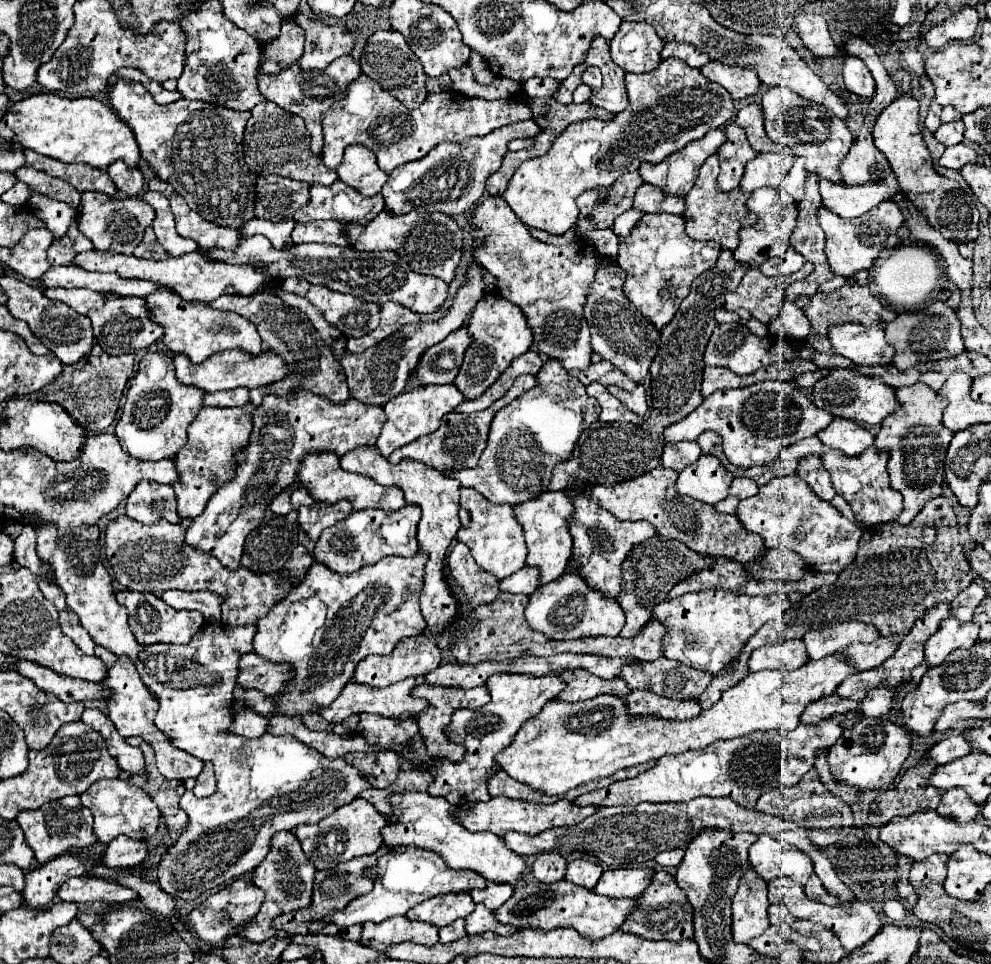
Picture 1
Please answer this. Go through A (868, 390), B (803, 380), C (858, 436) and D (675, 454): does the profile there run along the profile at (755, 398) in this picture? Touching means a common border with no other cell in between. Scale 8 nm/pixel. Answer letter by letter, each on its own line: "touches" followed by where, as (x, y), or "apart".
A: touches (819, 407)
B: touches (799, 386)
C: touches (825, 427)
D: touches (680, 441)

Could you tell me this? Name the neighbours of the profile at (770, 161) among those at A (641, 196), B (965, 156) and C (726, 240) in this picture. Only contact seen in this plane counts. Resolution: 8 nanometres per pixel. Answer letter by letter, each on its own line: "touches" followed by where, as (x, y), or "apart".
A: apart
B: apart
C: touches (744, 191)

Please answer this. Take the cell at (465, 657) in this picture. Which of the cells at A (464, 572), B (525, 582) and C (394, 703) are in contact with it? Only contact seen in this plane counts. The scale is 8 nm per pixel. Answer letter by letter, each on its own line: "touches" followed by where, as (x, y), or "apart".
A: touches (488, 602)
B: touches (515, 593)
C: apart

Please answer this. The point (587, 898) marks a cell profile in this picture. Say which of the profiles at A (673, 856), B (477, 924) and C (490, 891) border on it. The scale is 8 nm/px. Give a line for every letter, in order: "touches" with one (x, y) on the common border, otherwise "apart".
A: apart
B: touches (502, 922)
C: touches (506, 900)

